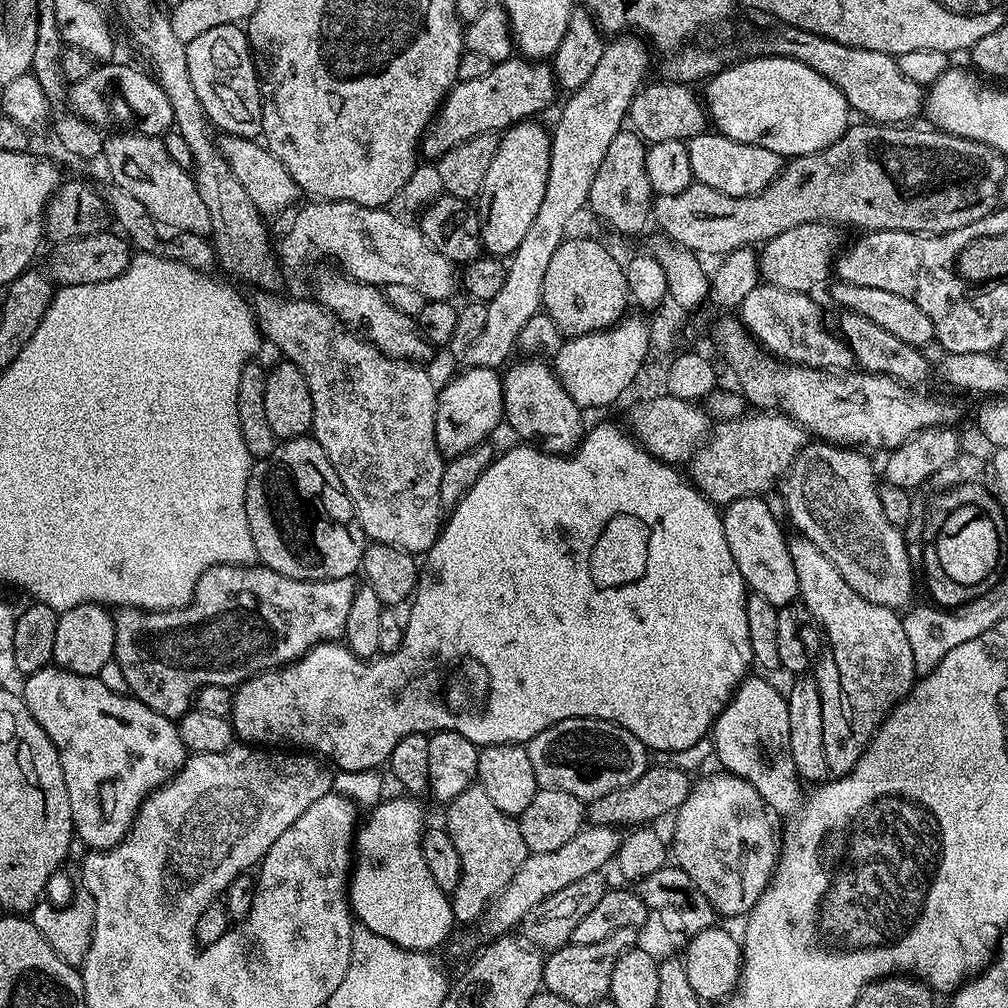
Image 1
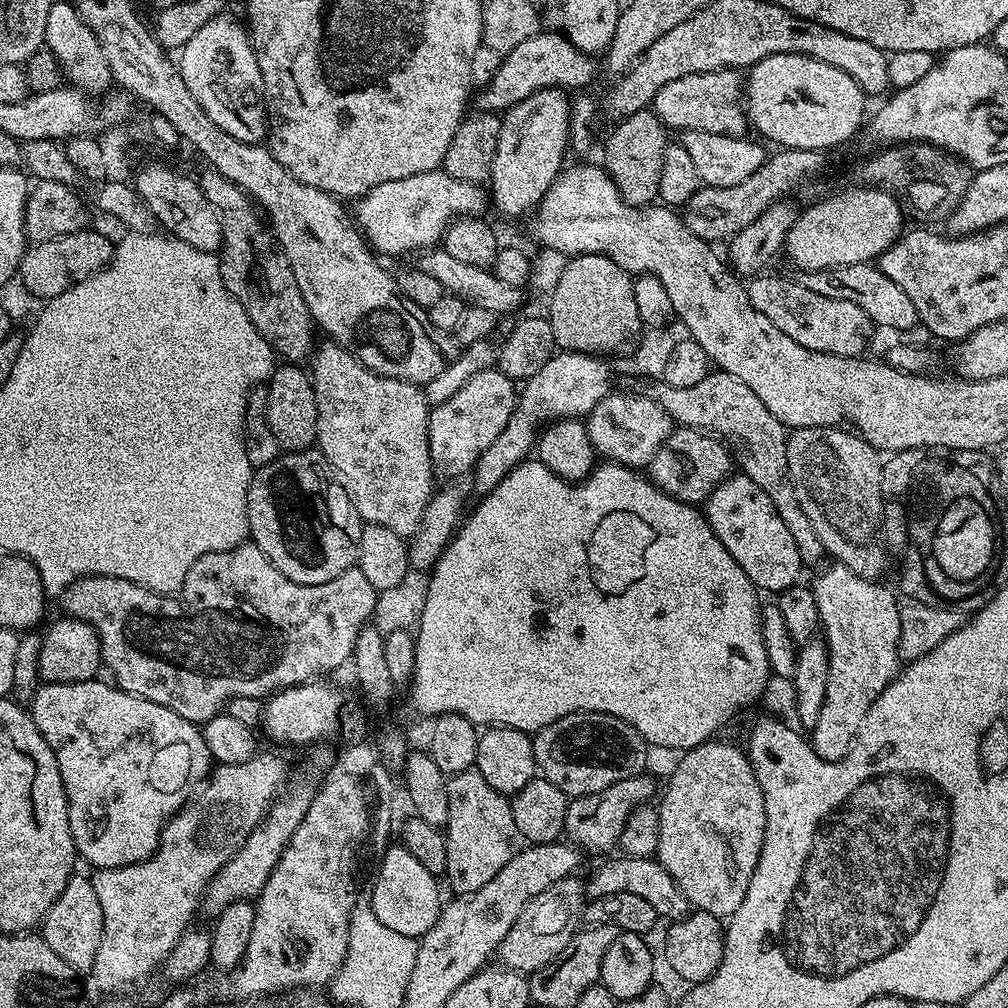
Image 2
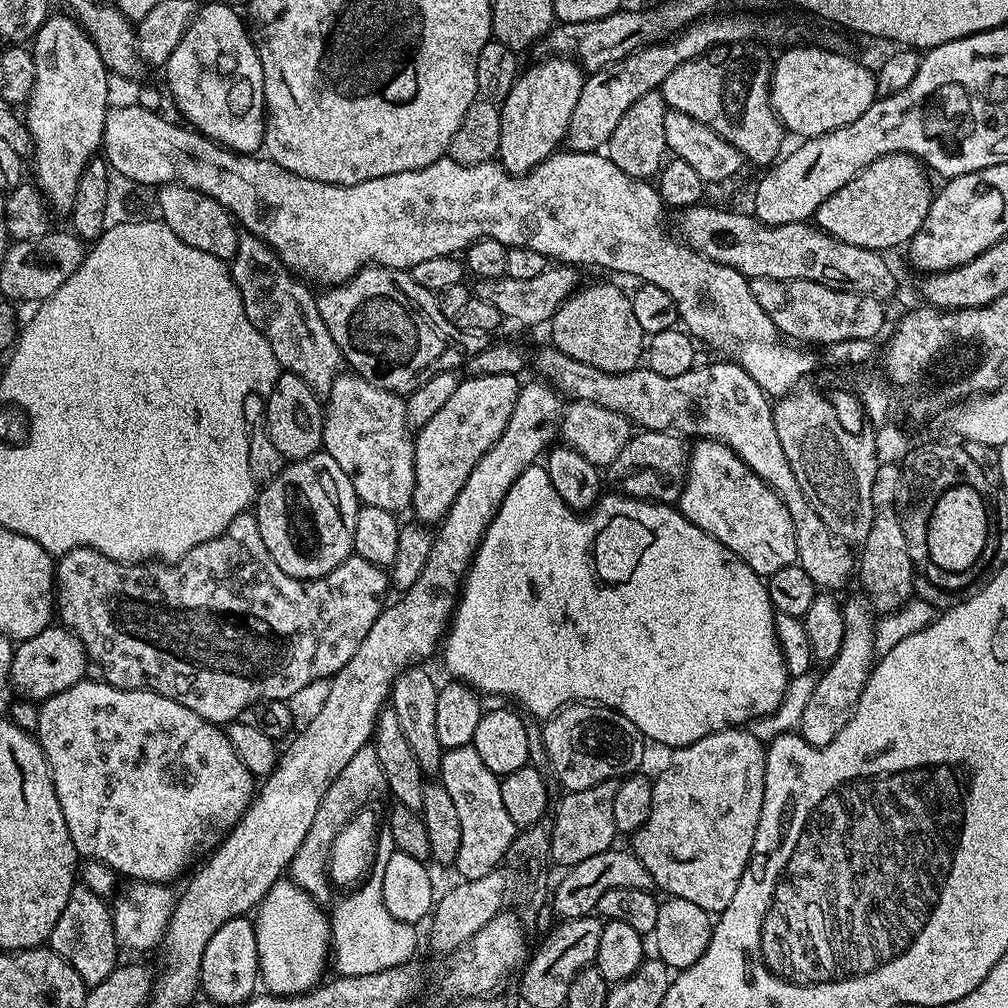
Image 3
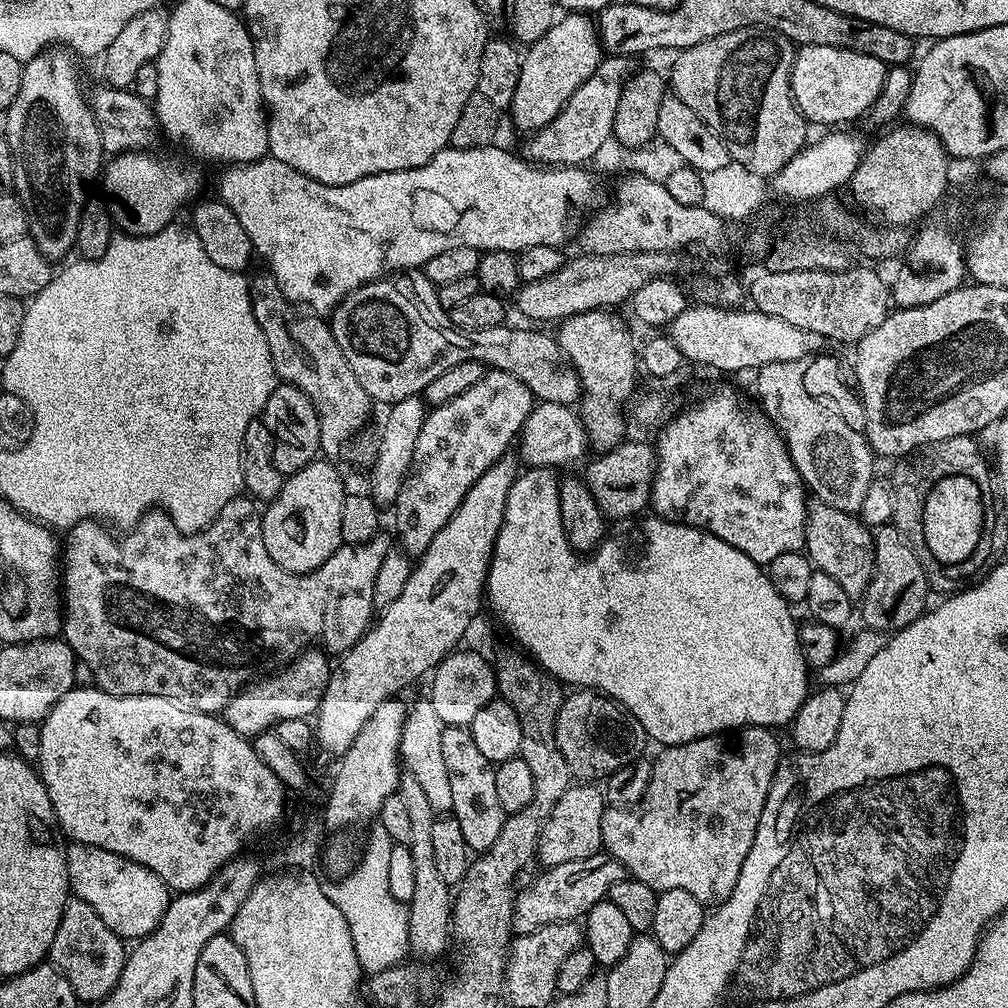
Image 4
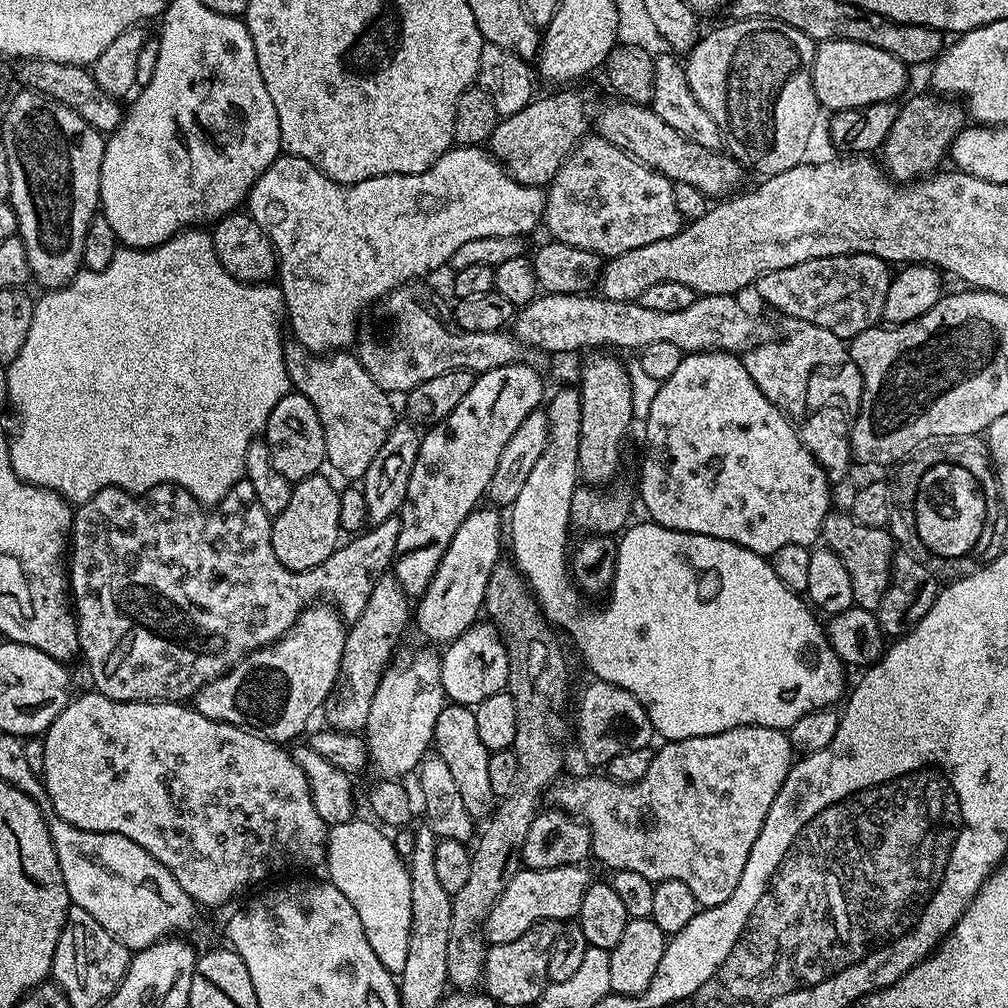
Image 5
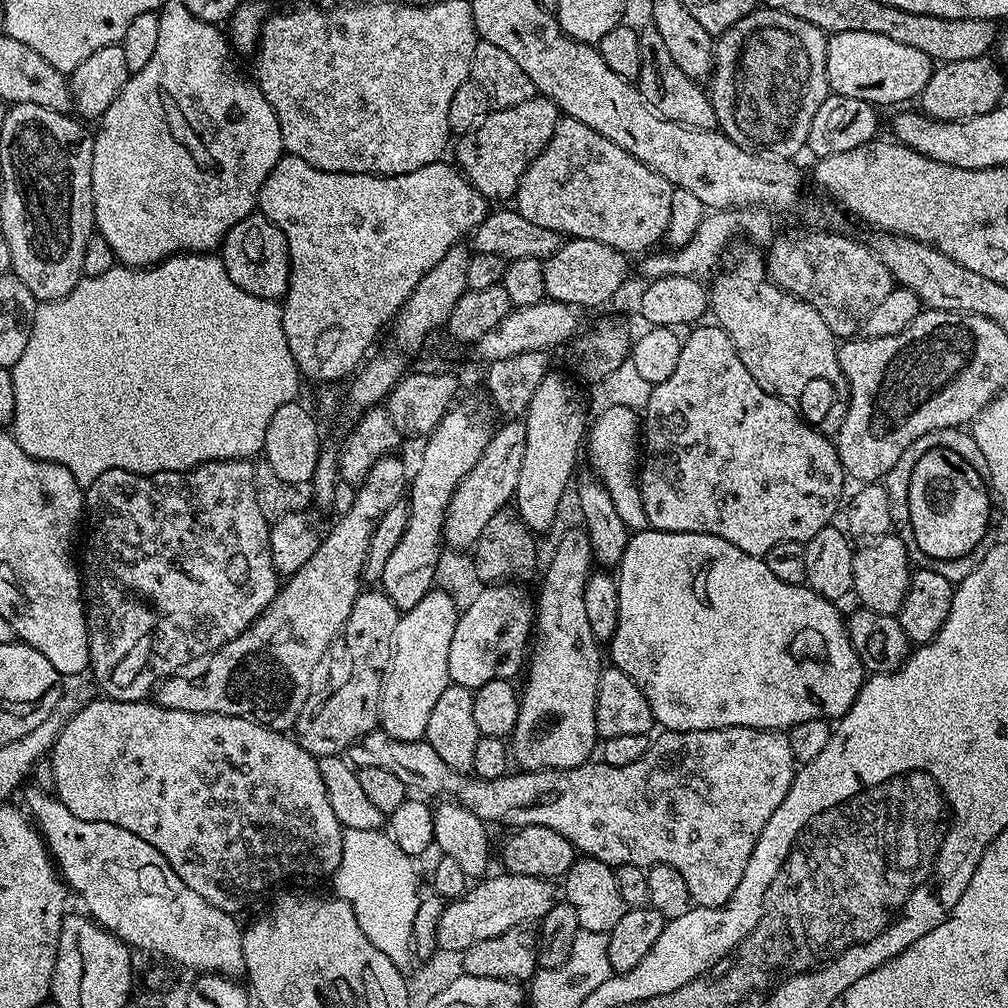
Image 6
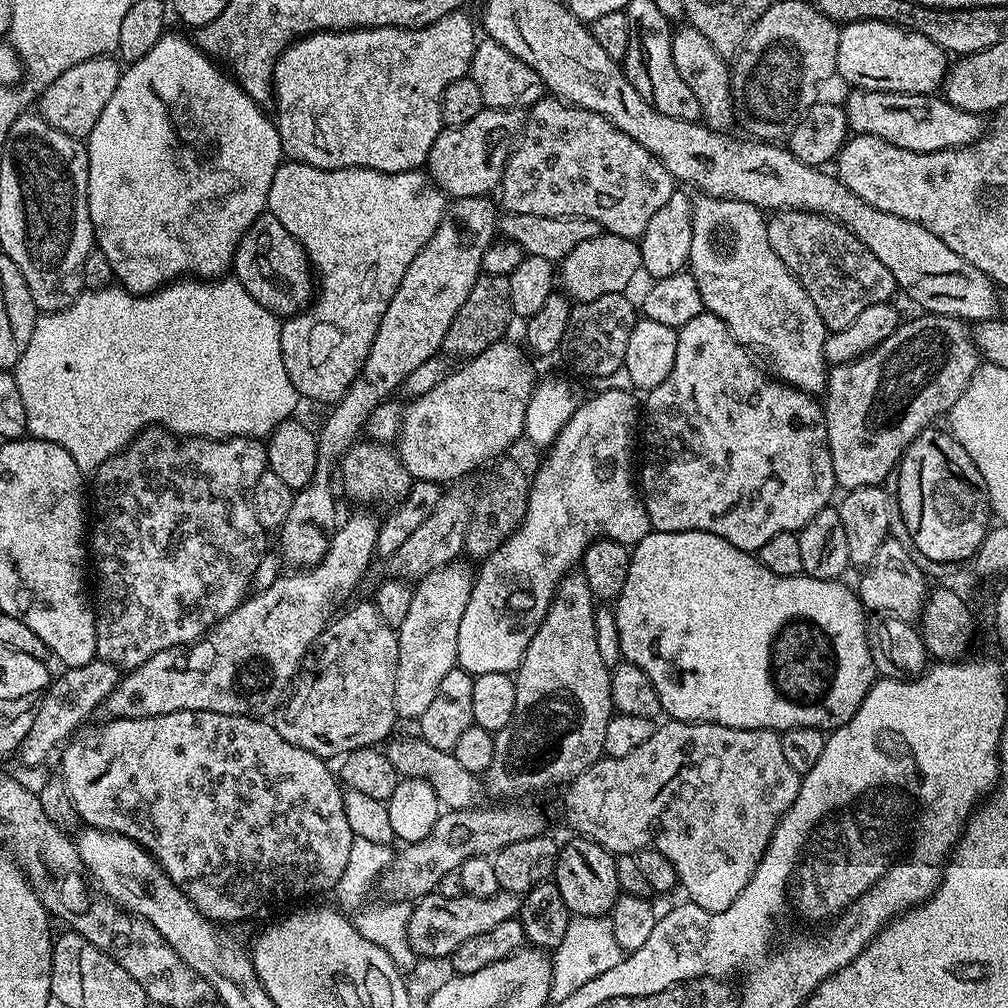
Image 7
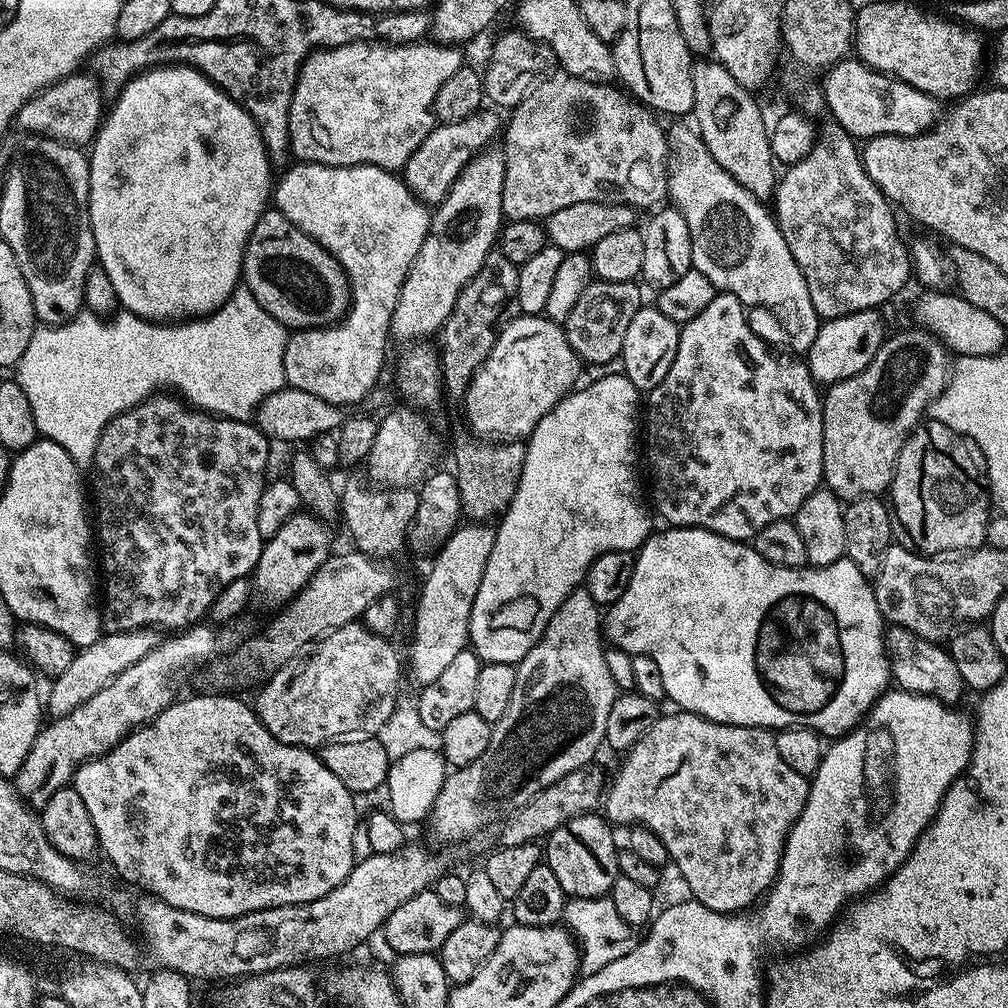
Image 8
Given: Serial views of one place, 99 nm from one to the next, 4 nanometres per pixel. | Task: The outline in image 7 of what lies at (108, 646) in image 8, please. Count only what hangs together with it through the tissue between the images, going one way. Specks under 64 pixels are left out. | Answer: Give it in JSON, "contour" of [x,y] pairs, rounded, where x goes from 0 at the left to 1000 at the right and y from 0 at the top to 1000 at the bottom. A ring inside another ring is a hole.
{"contour":[[[96,653],[83,662],[63,666],[63,670],[49,680],[33,707],[30,724],[18,743],[18,751],[26,761],[44,757],[55,743],[57,745],[75,728],[93,703],[106,695],[119,676],[111,666],[112,662],[106,656]]]}

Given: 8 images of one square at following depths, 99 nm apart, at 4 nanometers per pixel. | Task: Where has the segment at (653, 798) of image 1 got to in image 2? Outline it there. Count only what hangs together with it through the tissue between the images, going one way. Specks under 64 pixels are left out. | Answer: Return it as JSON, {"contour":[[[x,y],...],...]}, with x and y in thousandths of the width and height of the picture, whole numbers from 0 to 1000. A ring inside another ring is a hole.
{"contour":[[[644,768],[617,772],[617,776],[609,776],[609,780],[601,780],[601,784],[593,784],[593,788],[568,790],[564,793],[560,816],[560,829],[563,836],[583,845],[603,845],[610,842],[615,835],[617,819],[621,819],[623,807],[628,802],[642,798],[652,789],[653,778]]]}

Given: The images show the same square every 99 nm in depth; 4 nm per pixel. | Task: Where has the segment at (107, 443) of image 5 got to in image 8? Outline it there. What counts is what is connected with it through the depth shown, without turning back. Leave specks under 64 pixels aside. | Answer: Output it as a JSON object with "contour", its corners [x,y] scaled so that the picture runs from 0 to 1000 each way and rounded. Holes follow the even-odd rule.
{"contour":[[[235,284],[230,289],[230,294],[217,306],[215,310],[209,310],[208,313],[201,315],[191,315],[186,319],[156,319],[153,317],[142,317],[139,313],[134,313],[132,310],[122,308],[116,309],[110,315],[94,313],[93,311],[80,308],[69,319],[64,321],[54,321],[51,323],[37,324],[30,335],[30,343],[26,343],[23,353],[16,362],[16,376],[25,388],[30,398],[31,410],[34,411],[37,430],[47,437],[52,437],[55,440],[62,442],[70,452],[70,456],[81,466],[88,465],[91,460],[92,452],[96,448],[97,436],[100,429],[108,419],[116,413],[117,410],[125,406],[133,405],[141,398],[148,396],[156,389],[162,388],[165,383],[177,388],[177,390],[189,404],[196,405],[198,408],[207,409],[210,412],[228,414],[229,417],[246,417],[251,414],[254,404],[268,391],[275,389],[276,386],[283,384],[285,377],[283,375],[284,339],[287,330],[281,321],[278,321],[252,296],[245,284]]]}

